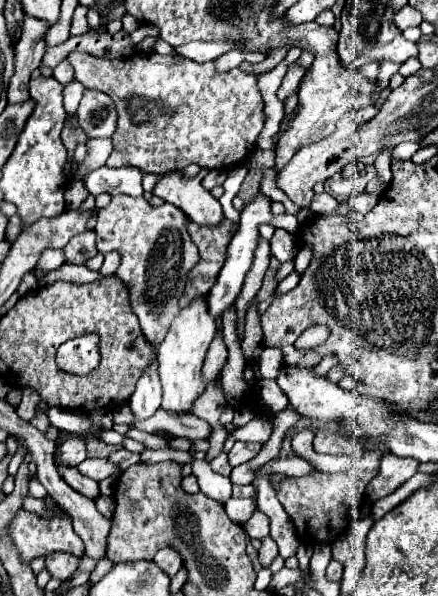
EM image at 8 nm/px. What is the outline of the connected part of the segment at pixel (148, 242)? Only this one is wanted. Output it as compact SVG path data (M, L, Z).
M116 195L112 197L110 205L104 207L98 213L98 223L94 227L96 233L96 247L100 253L106 251L118 251L122 255L120 267L116 269L116 275L130 285L130 305L134 313L138 315L140 327L148 343L162 343L172 317L180 311L178 299L184 291L188 271L198 263L198 249L194 247L190 235L188 235L188 217L182 209L164 203L160 207L152 207L144 197L130 197L130 195Z

